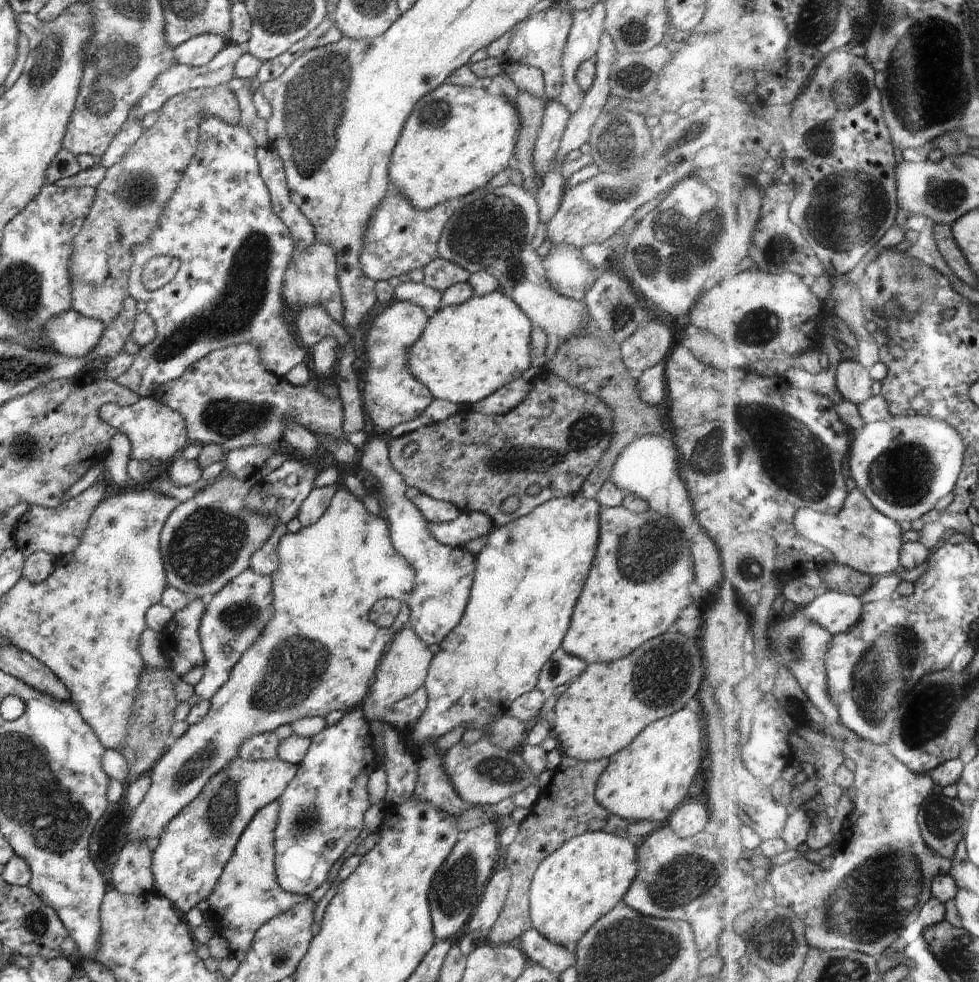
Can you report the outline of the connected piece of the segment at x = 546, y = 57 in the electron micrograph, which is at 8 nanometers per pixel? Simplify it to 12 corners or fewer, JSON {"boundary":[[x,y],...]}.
{"boundary":[[558,6],[512,28],[505,63],[535,68],[544,94],[562,91],[573,16]]}

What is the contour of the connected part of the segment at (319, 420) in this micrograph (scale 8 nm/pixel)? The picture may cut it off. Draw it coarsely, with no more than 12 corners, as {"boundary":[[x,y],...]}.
{"boundary":[[258,348],[213,351],[152,398],[188,439],[225,453],[283,440],[294,418],[338,462],[361,452],[342,400],[262,366]]}

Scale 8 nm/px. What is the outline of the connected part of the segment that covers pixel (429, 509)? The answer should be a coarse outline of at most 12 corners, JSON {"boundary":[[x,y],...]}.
{"boundary":[[408,487],[406,498],[428,523],[452,523],[462,513],[438,501]]}

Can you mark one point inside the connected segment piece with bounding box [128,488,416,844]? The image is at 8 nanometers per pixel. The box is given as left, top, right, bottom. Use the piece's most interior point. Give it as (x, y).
(330, 574)

